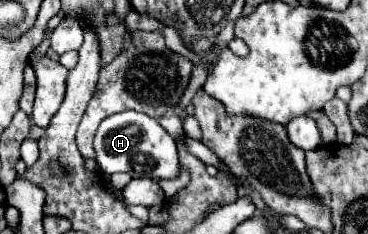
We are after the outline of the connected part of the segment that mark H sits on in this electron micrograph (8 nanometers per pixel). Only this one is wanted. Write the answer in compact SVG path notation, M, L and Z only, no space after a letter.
M122 111L106 117L94 137L96 163L108 175L126 171L132 177L150 177L150 179L176 179L180 175L178 161L178 143L168 131L158 123L158 119L148 117L138 111Z

